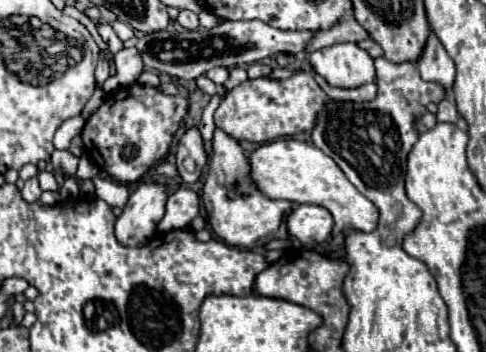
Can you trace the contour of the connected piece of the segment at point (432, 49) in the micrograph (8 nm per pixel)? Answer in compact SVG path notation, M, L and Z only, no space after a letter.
M434 33L430 35L430 39L426 43L426 49L424 49L416 67L418 67L420 77L424 81L438 83L446 91L446 95L452 97L456 67L454 67L454 61L450 61L444 45L438 41L438 37Z

